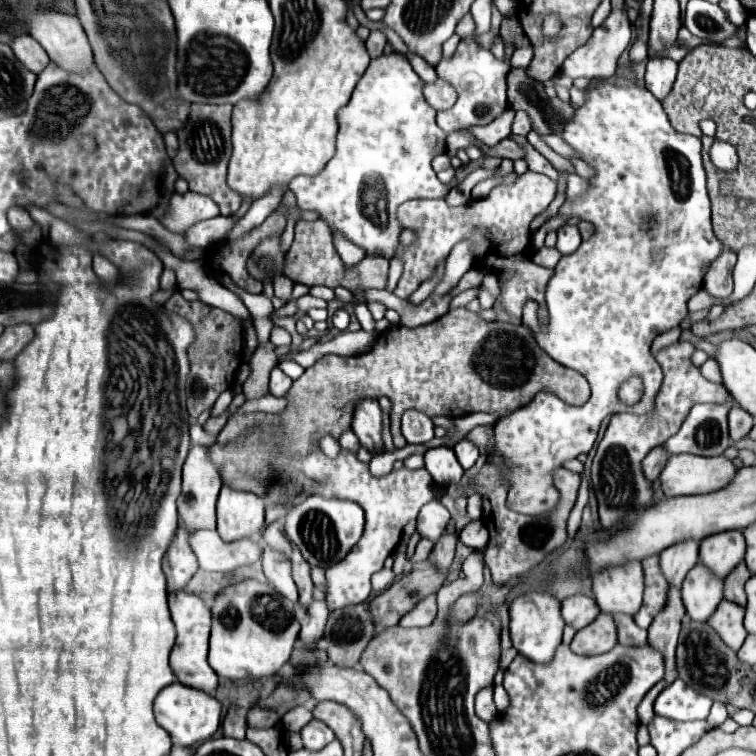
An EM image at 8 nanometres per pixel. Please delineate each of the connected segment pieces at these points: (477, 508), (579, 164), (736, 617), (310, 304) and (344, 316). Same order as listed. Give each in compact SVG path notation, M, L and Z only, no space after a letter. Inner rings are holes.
M472 494L468 498L468 516L472 520L478 520L482 516L482 498L478 494Z
M569 158L569 160L572 162L575 169L575 173L577 175L587 180L589 180L595 175L594 169L592 167L590 169L590 166L583 160L575 158Z
M722 600L716 608L716 612L708 620L710 626L720 634L720 638L736 652L740 650L744 638L748 636L744 626L742 626L742 618L744 618L744 608L742 606Z
M306 294L306 296L302 296L302 298L298 300L298 308L300 308L302 314L308 312L310 308L326 308L326 300L320 300L320 298L314 298L314 296Z
M338 310L334 316L332 316L332 326L338 330L338 332L344 332L350 324L350 314L346 310Z

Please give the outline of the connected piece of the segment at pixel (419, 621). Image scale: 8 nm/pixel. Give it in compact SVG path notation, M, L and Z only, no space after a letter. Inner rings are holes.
M436 596L424 598L414 610L410 610L406 616L402 616L400 626L412 628L412 626L430 626L436 618Z

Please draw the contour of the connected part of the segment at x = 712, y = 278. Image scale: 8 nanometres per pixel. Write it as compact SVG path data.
M728 248L722 250L722 254L712 262L708 274L704 276L704 288L720 298L726 300L732 294L732 268L736 264L736 254Z

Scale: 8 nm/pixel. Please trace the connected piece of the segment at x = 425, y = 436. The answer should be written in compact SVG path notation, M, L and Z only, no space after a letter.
M408 410L402 416L402 434L408 444L426 444L434 438L434 424L424 412Z

